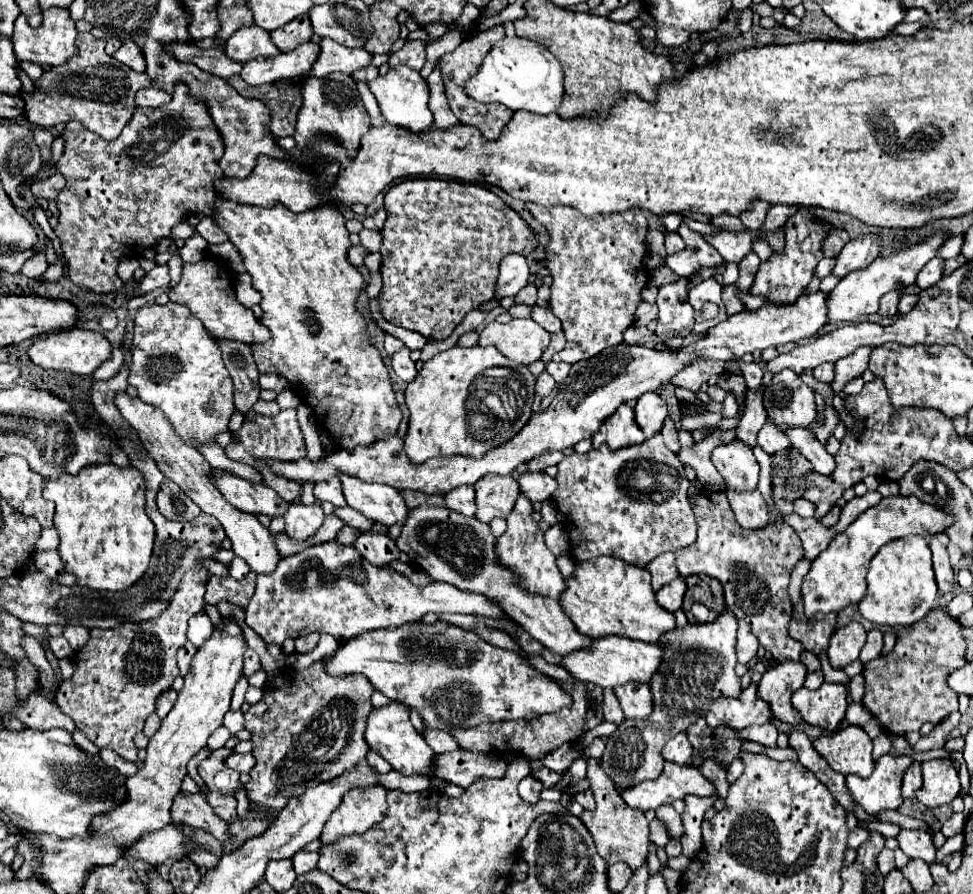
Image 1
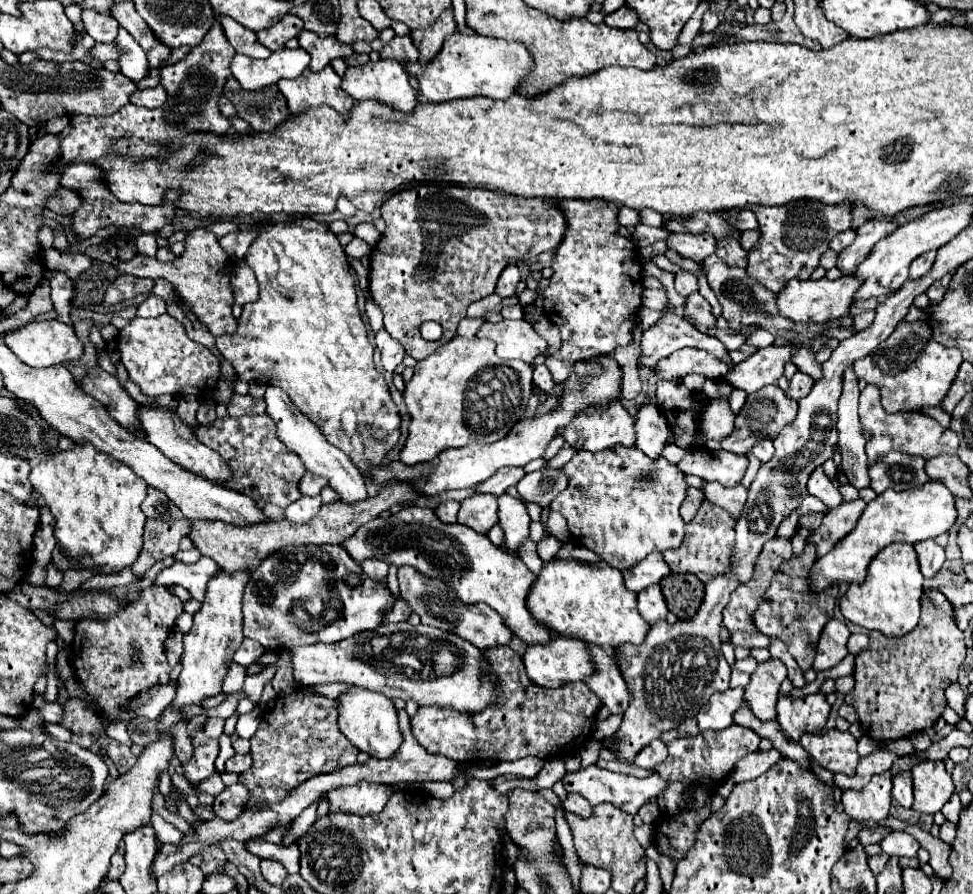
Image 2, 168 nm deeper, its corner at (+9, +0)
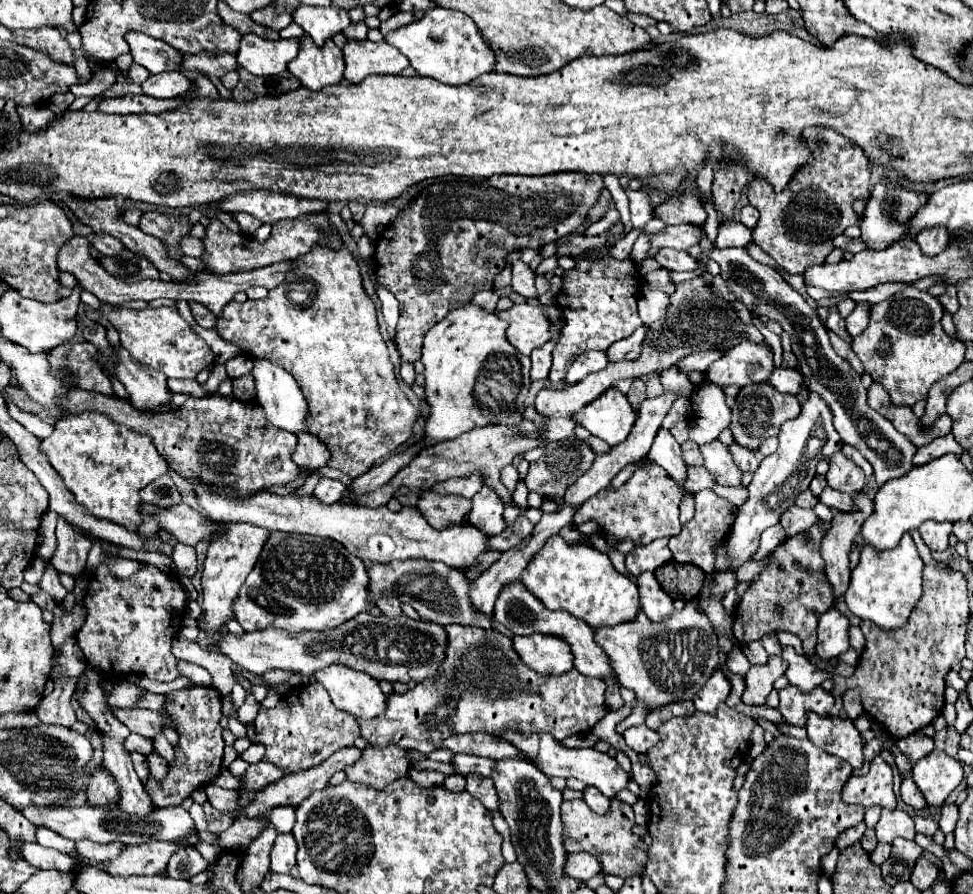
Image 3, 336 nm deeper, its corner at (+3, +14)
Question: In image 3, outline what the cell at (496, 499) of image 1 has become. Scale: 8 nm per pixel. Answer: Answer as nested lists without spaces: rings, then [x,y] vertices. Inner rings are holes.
[[[485,485],[473,497],[473,507],[471,507],[471,513],[469,513],[469,521],[471,521],[471,525],[479,525],[479,529],[483,529],[483,533],[499,535],[505,529],[503,509],[505,509],[503,499],[495,493],[495,489],[489,489]]]

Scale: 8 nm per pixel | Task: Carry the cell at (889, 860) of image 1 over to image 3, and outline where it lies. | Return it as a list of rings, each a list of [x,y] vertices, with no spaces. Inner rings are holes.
[[[879,843],[879,845],[871,851],[871,861],[877,863],[877,865],[885,863],[887,857],[889,857],[889,851],[891,851],[891,845],[889,845],[889,843]]]

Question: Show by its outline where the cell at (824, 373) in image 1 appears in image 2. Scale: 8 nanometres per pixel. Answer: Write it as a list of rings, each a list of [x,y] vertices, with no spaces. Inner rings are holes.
[[[795,373],[795,375],[789,379],[789,387],[787,387],[785,395],[791,397],[791,399],[795,399],[795,401],[799,401],[799,399],[803,399],[805,395],[809,395],[811,387],[813,387],[813,379],[811,379],[809,375],[805,375],[805,373]]]

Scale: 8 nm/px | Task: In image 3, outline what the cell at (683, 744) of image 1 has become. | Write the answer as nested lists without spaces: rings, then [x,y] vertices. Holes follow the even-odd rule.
[[[637,725],[637,727],[629,727],[625,733],[623,733],[623,739],[625,743],[637,751],[637,753],[645,753],[649,751],[653,745],[659,743],[659,733],[649,729],[647,725]]]

